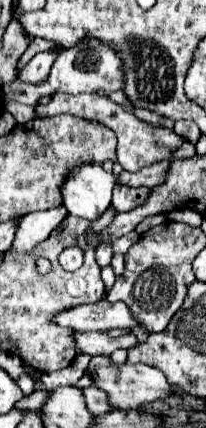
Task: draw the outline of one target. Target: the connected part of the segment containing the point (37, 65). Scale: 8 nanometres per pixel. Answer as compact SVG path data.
M55 51L37 53L25 67L21 67L17 79L19 79L21 83L29 83L29 85L45 83L45 77L49 77L49 69L51 69L55 57L57 57Z

